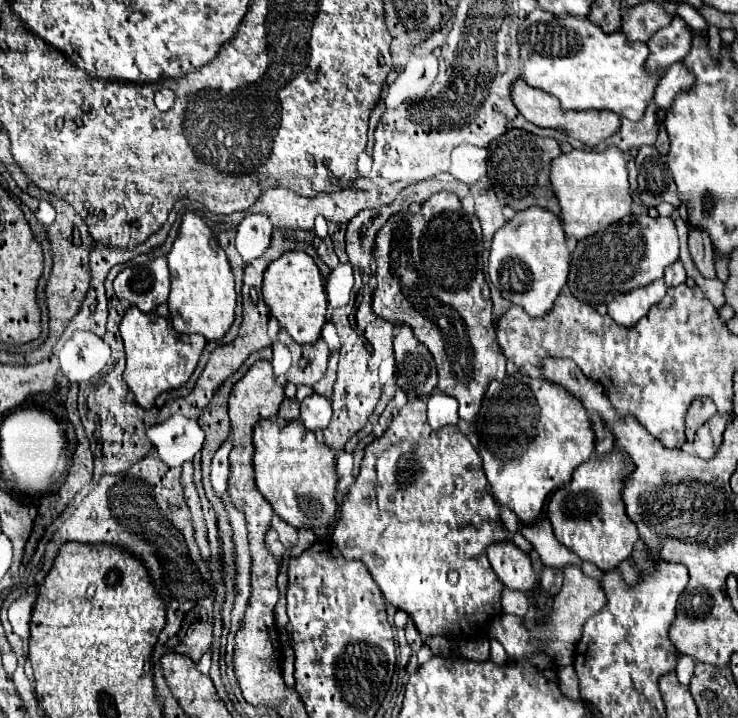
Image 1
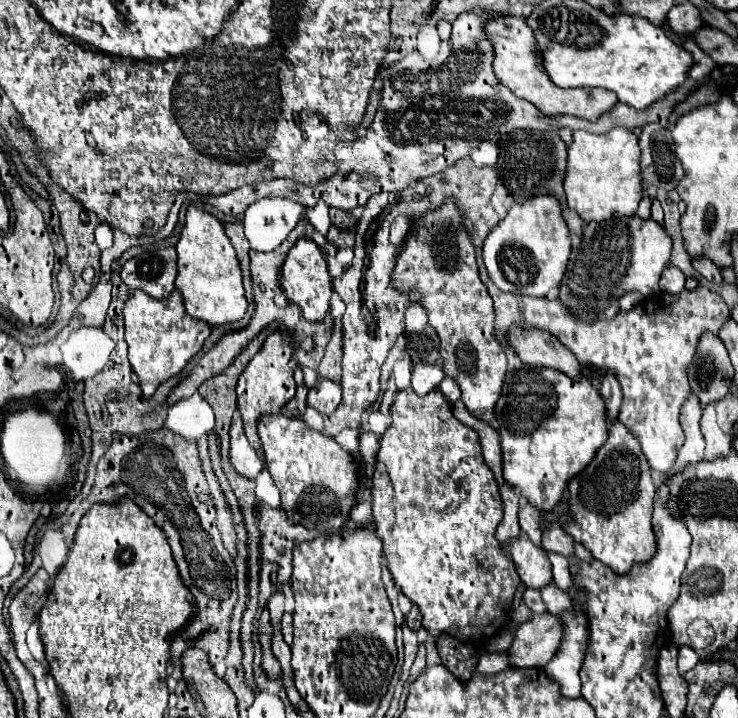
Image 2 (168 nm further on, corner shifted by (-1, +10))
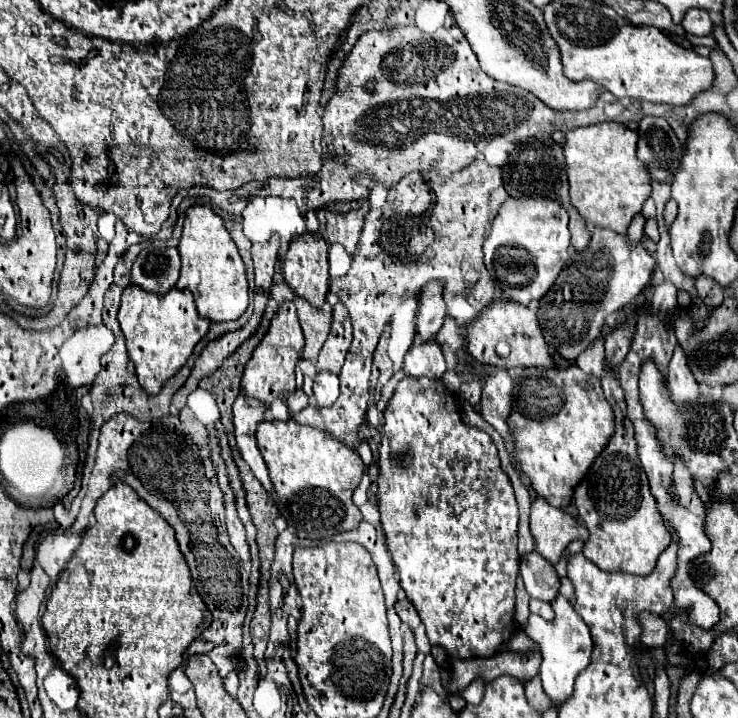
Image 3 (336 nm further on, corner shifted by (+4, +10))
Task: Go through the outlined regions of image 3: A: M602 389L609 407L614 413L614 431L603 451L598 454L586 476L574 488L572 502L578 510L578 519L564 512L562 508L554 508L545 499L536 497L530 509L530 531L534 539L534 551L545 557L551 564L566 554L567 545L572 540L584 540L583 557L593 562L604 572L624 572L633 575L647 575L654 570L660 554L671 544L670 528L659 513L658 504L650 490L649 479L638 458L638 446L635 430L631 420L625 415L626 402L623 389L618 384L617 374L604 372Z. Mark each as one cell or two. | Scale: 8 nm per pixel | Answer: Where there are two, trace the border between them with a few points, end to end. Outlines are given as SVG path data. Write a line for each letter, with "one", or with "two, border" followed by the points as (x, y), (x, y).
A: two, border (577, 519), (586, 527), (587, 537), (585, 540)

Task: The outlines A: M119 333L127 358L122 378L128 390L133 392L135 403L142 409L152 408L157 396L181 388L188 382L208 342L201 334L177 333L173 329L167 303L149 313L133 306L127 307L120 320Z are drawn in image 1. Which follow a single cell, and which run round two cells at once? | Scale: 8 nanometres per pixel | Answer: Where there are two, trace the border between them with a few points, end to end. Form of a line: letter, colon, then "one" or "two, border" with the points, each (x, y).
A: one

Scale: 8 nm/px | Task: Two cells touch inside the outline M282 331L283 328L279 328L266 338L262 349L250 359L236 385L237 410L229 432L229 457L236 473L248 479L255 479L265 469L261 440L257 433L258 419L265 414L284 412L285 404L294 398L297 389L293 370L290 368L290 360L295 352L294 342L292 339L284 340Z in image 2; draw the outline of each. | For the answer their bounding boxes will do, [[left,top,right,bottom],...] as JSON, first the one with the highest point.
[[236,328,297,456],[230,410,265,479]]

